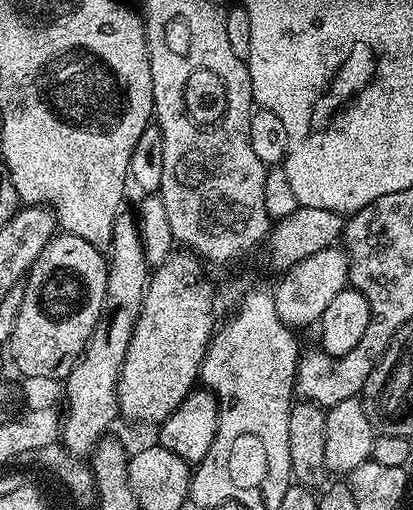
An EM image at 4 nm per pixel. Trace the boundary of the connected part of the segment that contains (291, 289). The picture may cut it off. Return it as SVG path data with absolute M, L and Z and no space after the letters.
M329 247L322 251L314 251L314 255L306 255L296 265L283 270L280 282L272 293L274 311L278 311L278 319L293 331L301 331L307 325L315 326L320 320L322 311L334 300L334 295L342 291L348 284L348 259L345 250L340 247Z

